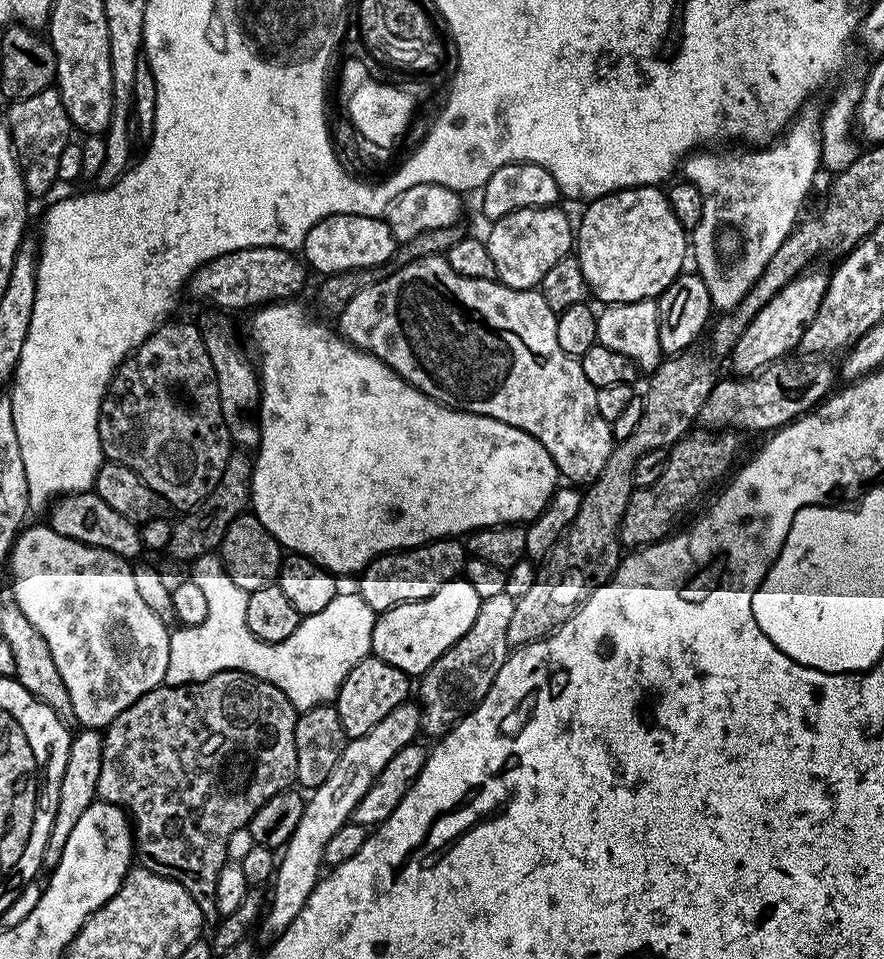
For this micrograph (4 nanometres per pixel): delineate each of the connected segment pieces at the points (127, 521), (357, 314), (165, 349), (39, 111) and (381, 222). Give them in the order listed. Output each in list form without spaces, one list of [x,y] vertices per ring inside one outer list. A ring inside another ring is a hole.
[[[94,490],[70,492],[59,497],[51,505],[48,514],[48,527],[66,538],[82,542],[87,548],[101,548],[129,562],[135,561],[135,556],[142,552],[138,525],[130,518],[122,518],[118,510],[110,510],[110,506],[106,506],[106,502],[102,502],[102,498]]]
[[[443,255],[418,258],[406,266],[402,266],[390,278],[382,278],[382,282],[374,282],[374,286],[366,286],[366,290],[358,290],[350,302],[340,311],[338,317],[338,331],[344,339],[349,340],[355,348],[363,348],[371,356],[376,356],[390,366],[410,386],[414,386],[431,400],[445,404],[447,408],[454,408],[461,412],[473,412],[479,416],[489,416],[498,422],[506,422],[506,426],[514,426],[526,434],[530,434],[550,454],[556,464],[556,471],[565,481],[575,482],[584,486],[596,479],[596,476],[606,466],[606,458],[610,458],[614,441],[612,439],[612,425],[606,423],[602,414],[598,414],[598,398],[596,387],[582,374],[582,366],[577,357],[566,354],[562,346],[558,346],[558,326],[556,325],[557,313],[546,306],[546,298],[542,298],[539,290],[530,288],[511,288],[501,284],[499,280],[479,280],[478,278],[462,278],[454,270],[450,270],[450,262]]]
[[[165,322],[142,341],[129,359],[120,363],[104,392],[98,418],[98,438],[105,461],[134,470],[173,509],[198,506],[214,490],[226,462],[234,451],[222,410],[219,409],[218,386],[210,355],[206,352],[201,329],[192,324]]]
[[[53,86],[30,98],[13,100],[7,107],[6,123],[12,130],[12,147],[16,149],[16,159],[26,165],[24,184],[29,197],[44,196],[51,190],[52,184],[57,183],[58,158],[62,158],[62,150],[66,150],[70,142],[71,136],[68,135],[74,132],[66,114],[66,106],[62,106],[60,92]]]
[[[338,214],[322,218],[308,231],[304,239],[302,259],[309,269],[320,272],[321,277],[336,272],[349,272],[359,268],[373,268],[386,262],[396,253],[398,241],[390,230],[387,219],[379,216]]]

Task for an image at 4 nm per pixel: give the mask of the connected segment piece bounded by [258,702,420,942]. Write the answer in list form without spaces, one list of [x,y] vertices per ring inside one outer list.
[[[405,702],[390,710],[390,714],[386,714],[386,718],[374,726],[374,730],[353,736],[345,743],[338,762],[334,762],[334,770],[330,770],[330,778],[326,778],[326,782],[322,782],[322,786],[315,788],[307,797],[298,830],[294,830],[282,849],[276,865],[276,875],[270,884],[270,903],[258,924],[258,936],[260,932],[265,942],[281,936],[290,922],[298,918],[302,906],[306,906],[306,898],[310,898],[314,886],[322,879],[320,868],[324,864],[326,842],[330,842],[333,834],[338,834],[338,830],[342,830],[342,826],[352,820],[352,811],[358,806],[362,794],[370,790],[378,774],[382,774],[386,762],[390,762],[398,750],[413,743],[419,732],[420,709],[415,703]]]

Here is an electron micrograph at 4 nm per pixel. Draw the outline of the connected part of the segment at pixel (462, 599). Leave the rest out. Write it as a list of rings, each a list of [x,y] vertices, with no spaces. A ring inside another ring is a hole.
[[[457,578],[446,582],[446,586],[430,598],[399,604],[379,613],[374,622],[371,655],[382,662],[390,662],[390,666],[402,670],[409,678],[419,678],[445,650],[462,638],[462,634],[466,634],[466,630],[470,630],[470,626],[474,626],[480,601],[474,586],[470,586],[468,580]]]

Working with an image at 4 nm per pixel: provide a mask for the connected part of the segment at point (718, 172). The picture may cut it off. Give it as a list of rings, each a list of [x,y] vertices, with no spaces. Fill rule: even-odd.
[[[809,102],[804,105],[803,108],[800,109],[799,112],[796,113],[795,120],[792,121],[791,124],[788,125],[786,131],[777,139],[775,142],[769,143],[767,146],[752,146],[749,147],[747,150],[749,152],[704,152],[708,150],[696,150],[693,151],[690,155],[686,156],[682,162],[680,172],[683,173],[683,179],[687,181],[689,184],[693,184],[694,186],[698,186],[698,190],[702,190],[702,194],[704,195],[704,213],[702,214],[702,222],[698,222],[698,226],[694,229],[691,229],[690,232],[690,252],[691,255],[694,257],[696,256],[696,268],[695,271],[700,275],[700,277],[706,282],[706,290],[710,290],[710,298],[712,299],[712,306],[713,309],[719,310],[721,313],[731,312],[734,306],[738,306],[738,302],[747,294],[748,291],[752,289],[754,286],[754,282],[758,282],[758,278],[763,272],[766,270],[766,266],[770,262],[770,258],[774,258],[774,254],[778,250],[778,246],[782,246],[782,242],[792,233],[793,228],[796,227],[798,221],[801,219],[802,211],[800,212],[800,207],[804,204],[804,199],[808,196],[808,191],[812,188],[812,183],[816,180],[816,171],[821,171],[822,168],[822,161],[820,158],[820,125],[822,123],[822,112],[821,109],[818,107],[815,108],[815,103]]]

